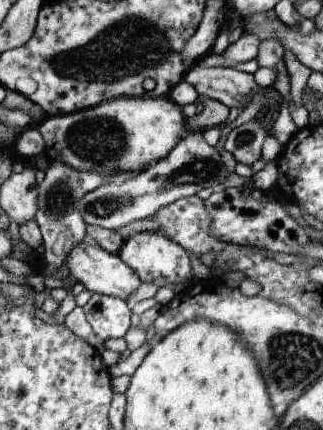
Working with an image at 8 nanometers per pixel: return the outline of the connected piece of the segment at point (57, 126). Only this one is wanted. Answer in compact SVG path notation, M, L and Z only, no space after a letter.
M117 97L104 101L100 105L88 107L88 109L45 117L36 128L40 131L45 141L44 155L50 162L64 163L76 171L86 173L100 173L104 177L122 175L122 173L139 173L148 166L159 162L175 149L182 141L182 135L186 131L184 127L184 115L180 111L180 105L169 98L151 97Z

